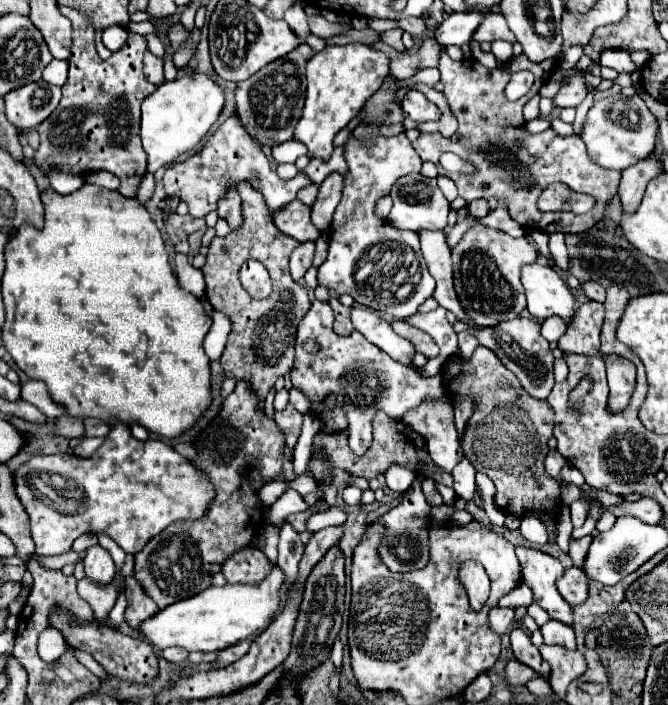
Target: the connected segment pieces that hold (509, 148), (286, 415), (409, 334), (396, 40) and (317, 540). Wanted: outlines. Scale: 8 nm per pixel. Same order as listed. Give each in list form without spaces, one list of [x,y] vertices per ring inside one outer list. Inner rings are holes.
[[[443,51],[441,53],[441,61],[439,61],[439,71],[441,71],[441,83],[445,85],[443,95],[449,103],[451,113],[457,117],[459,121],[459,129],[453,137],[445,139],[441,133],[431,133],[425,135],[421,133],[415,141],[413,141],[413,149],[417,151],[417,155],[423,161],[431,161],[437,165],[439,173],[449,177],[457,189],[459,189],[459,197],[473,201],[473,199],[489,199],[489,197],[497,197],[497,199],[507,199],[509,205],[509,213],[513,217],[513,221],[517,221],[521,227],[525,227],[527,231],[531,229],[539,229],[547,235],[551,233],[585,233],[591,227],[595,227],[605,213],[605,207],[611,203],[611,199],[617,195],[617,185],[621,179],[619,171],[611,171],[611,169],[603,169],[597,163],[593,163],[587,155],[585,143],[581,141],[581,137],[561,137],[557,135],[551,127],[539,135],[529,135],[525,133],[525,121],[521,115],[523,105],[537,95],[539,87],[549,81],[553,69],[557,67],[557,61],[543,61],[543,63],[531,63],[525,55],[515,57],[509,63],[509,71],[531,71],[535,75],[535,83],[531,87],[531,91],[527,95],[523,95],[517,101],[507,101],[505,97],[505,85],[509,83],[509,73],[501,71],[501,69],[487,69],[483,67],[479,61],[473,58],[453,61],[449,59],[449,55]],[[517,139],[523,139],[523,147],[517,147]],[[451,151],[457,153],[461,159],[473,163],[477,167],[477,173],[467,177],[467,175],[455,175],[449,173],[445,169],[441,169],[439,165],[439,157],[441,153]],[[559,181],[565,185],[571,185],[573,191],[577,193],[585,193],[585,195],[593,195],[597,199],[593,211],[585,213],[585,215],[573,215],[573,213],[541,213],[535,205],[539,193],[545,189],[545,185]]]
[[[289,403],[283,411],[275,411],[273,415],[275,423],[281,427],[281,431],[285,433],[287,437],[287,447],[295,447],[297,445],[297,439],[299,439],[299,433],[301,433],[301,421],[303,421],[303,415]]]
[[[394,321],[391,323],[391,326],[399,337],[411,341],[411,345],[415,347],[415,351],[423,353],[427,359],[433,359],[433,357],[439,355],[439,347],[435,345],[435,341],[425,331],[419,331],[417,327],[411,327],[405,321]]]
[[[399,28],[391,29],[391,31],[385,31],[385,33],[381,33],[381,41],[383,43],[387,43],[387,45],[391,45],[395,51],[405,51],[405,47],[403,47],[403,43],[401,43],[401,36],[403,31]]]
[[[325,527],[325,529],[321,529],[321,531],[317,531],[317,533],[311,535],[309,543],[305,545],[303,559],[299,563],[299,581],[301,581],[299,587],[303,587],[307,575],[321,561],[321,557],[325,555],[325,551],[331,545],[337,545],[341,537],[343,537],[343,527]]]

